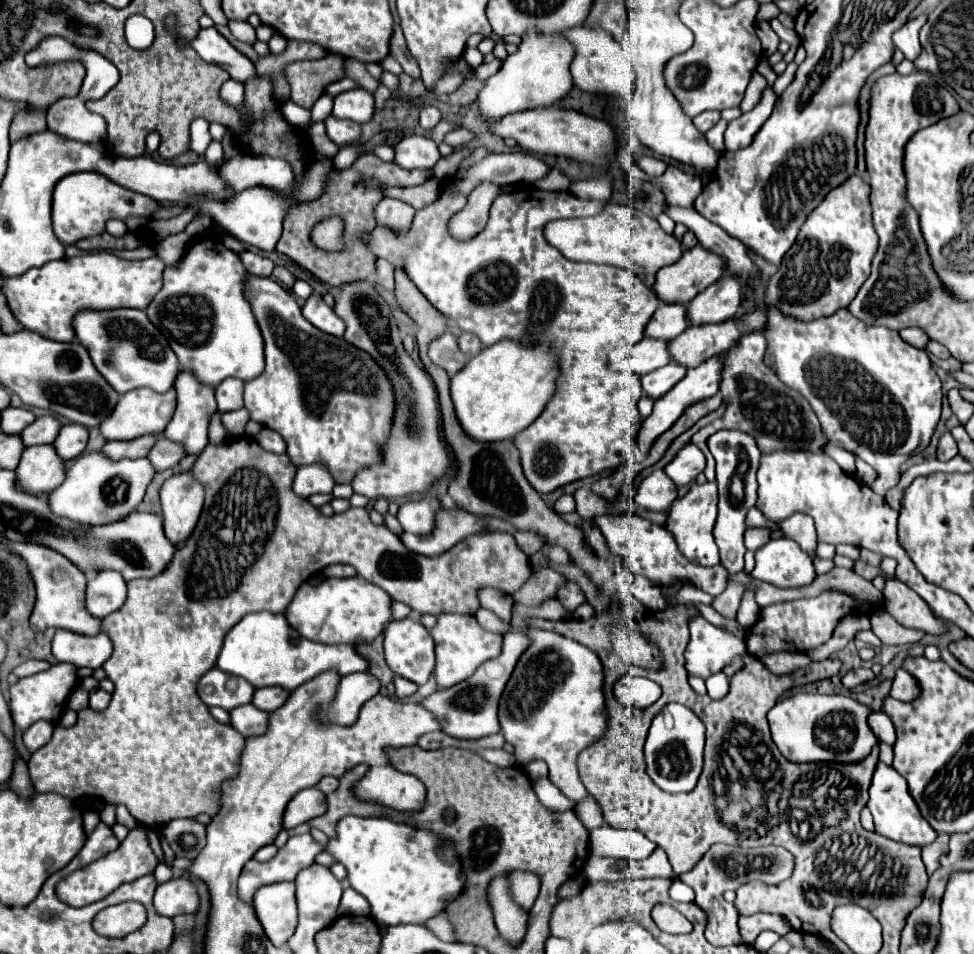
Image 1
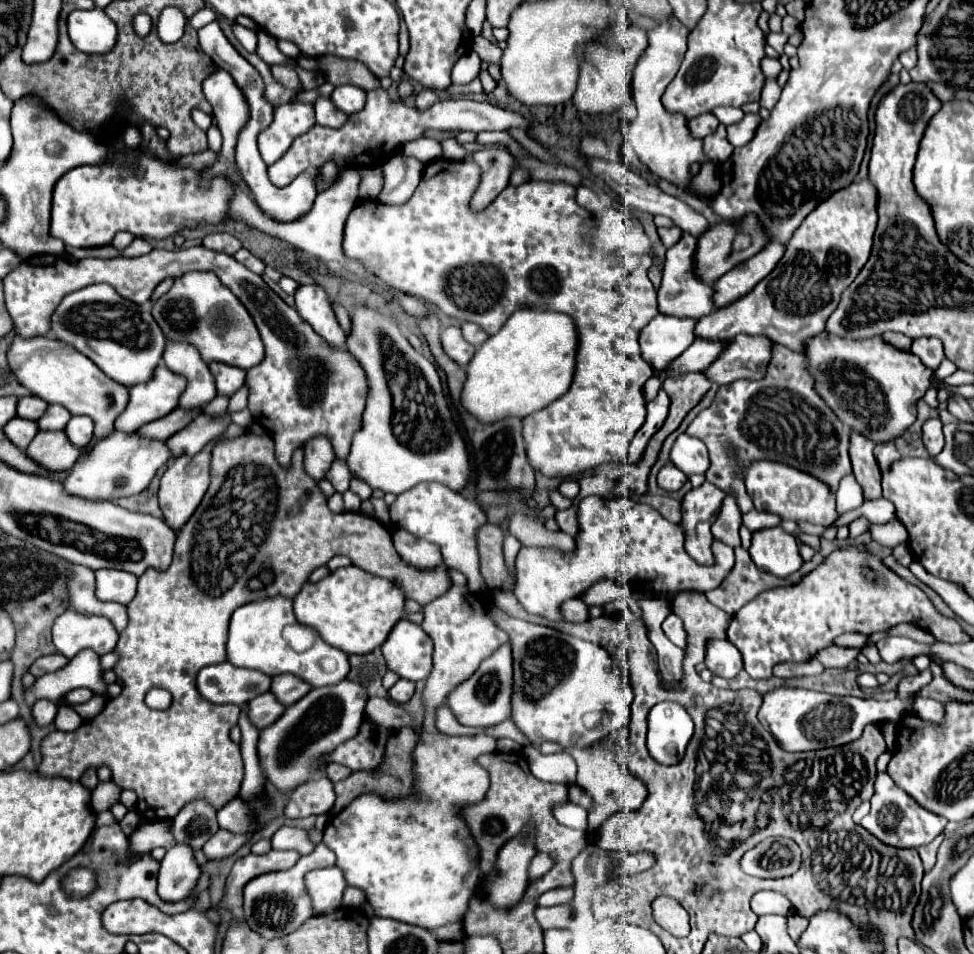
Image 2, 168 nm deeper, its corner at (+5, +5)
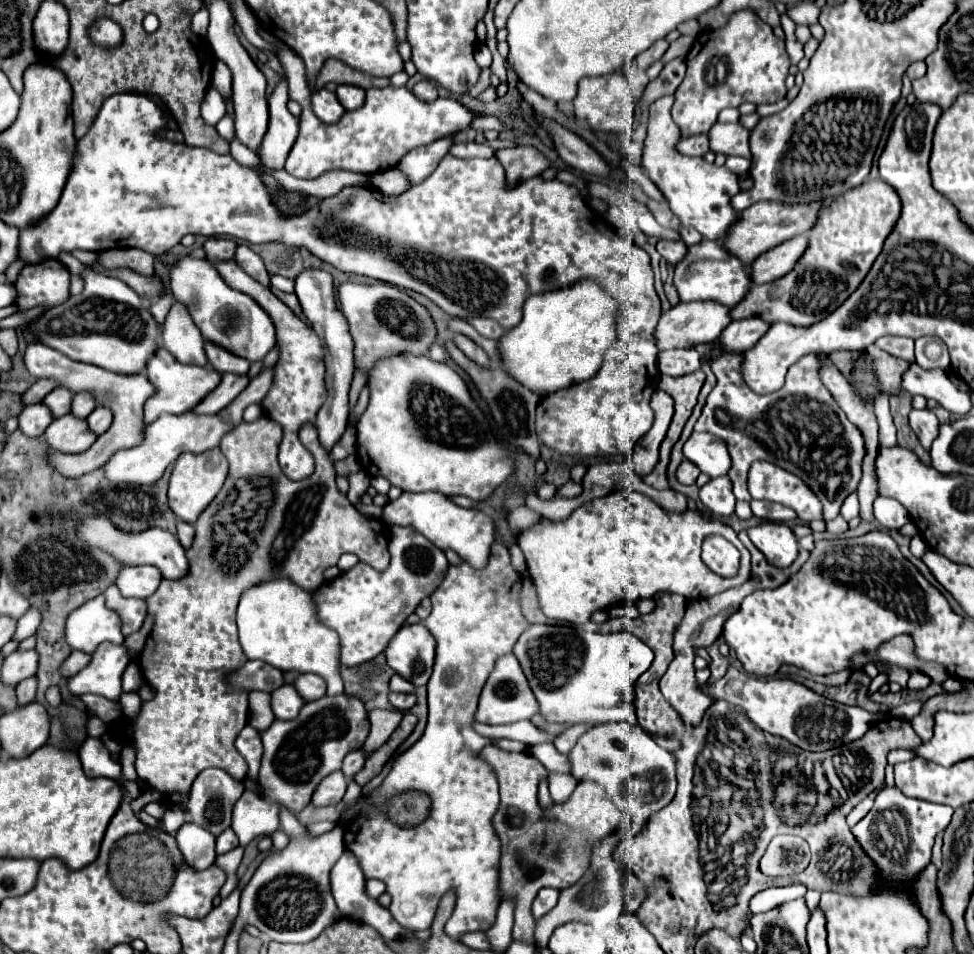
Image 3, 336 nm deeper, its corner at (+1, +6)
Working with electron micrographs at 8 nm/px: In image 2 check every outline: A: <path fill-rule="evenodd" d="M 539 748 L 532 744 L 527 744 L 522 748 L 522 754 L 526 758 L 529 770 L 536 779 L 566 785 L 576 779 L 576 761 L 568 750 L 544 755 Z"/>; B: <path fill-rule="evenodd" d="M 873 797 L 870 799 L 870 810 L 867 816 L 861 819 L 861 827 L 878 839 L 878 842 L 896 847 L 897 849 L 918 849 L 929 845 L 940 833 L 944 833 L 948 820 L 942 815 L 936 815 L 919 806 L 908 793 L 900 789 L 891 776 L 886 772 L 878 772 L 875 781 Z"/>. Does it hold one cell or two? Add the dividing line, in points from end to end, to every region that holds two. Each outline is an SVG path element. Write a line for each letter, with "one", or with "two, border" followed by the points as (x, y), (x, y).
A: one
B: one

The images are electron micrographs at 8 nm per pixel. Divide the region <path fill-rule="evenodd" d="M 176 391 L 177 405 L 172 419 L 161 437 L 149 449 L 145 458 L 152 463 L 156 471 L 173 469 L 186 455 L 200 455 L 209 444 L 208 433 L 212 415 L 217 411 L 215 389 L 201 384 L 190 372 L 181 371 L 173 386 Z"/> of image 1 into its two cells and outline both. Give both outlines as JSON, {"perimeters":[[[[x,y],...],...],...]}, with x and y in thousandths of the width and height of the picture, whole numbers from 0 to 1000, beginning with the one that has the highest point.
{"perimeters":[[[[186,389],[178,405],[181,410],[182,425],[177,439],[167,453],[167,459],[185,465],[190,477],[205,477],[215,465],[214,454],[218,435],[223,431],[221,408],[206,403],[195,390]]],[[[165,457],[161,458],[159,465],[153,471],[149,480],[152,480],[160,494],[167,494],[181,493],[183,485],[190,478],[190,473],[187,472],[185,465],[177,464]]]]}

